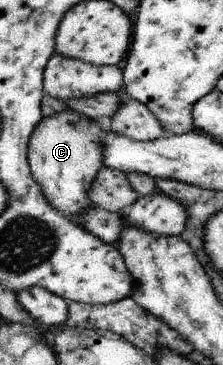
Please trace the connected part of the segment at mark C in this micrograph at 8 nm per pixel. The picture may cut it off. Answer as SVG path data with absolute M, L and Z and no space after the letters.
M72 109L55 112L52 116L43 116L31 134L31 174L51 205L75 222L79 222L79 216L92 206L89 190L104 165L105 134L97 120L88 119Z

